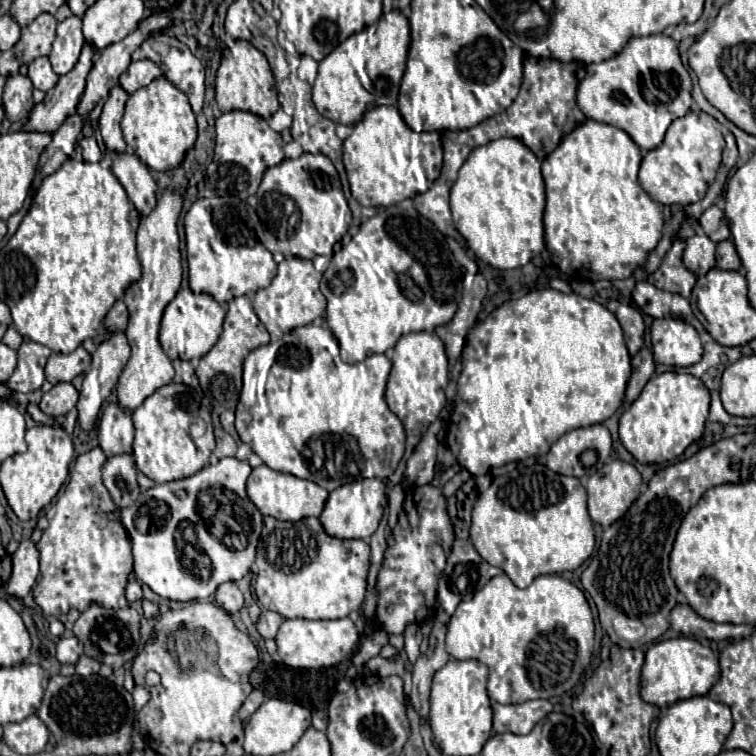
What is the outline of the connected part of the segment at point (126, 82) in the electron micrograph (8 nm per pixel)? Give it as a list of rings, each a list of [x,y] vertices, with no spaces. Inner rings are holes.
[[[143,59],[143,61],[133,61],[127,71],[119,77],[119,85],[131,95],[135,93],[137,89],[149,85],[153,79],[161,77],[163,71],[149,59]]]

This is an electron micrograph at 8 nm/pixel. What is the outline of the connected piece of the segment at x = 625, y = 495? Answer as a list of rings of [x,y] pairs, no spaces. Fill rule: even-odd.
[[[609,459],[595,475],[589,477],[587,487],[585,487],[587,489],[589,515],[591,515],[593,523],[599,523],[601,527],[607,527],[607,525],[615,523],[621,515],[625,515],[625,511],[631,507],[631,503],[639,497],[641,483],[643,483],[643,479],[631,463],[625,463],[621,459]]]

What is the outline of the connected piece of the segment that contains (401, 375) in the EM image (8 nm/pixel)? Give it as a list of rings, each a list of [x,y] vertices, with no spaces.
[[[409,333],[403,335],[395,345],[395,369],[389,375],[385,401],[391,411],[401,419],[405,429],[415,425],[433,423],[445,405],[447,387],[447,355],[443,341],[435,333]]]

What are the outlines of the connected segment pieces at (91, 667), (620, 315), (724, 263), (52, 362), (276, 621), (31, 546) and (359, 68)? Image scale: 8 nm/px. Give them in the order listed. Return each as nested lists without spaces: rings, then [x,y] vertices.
[[[81,655],[81,657],[79,657],[79,663],[75,665],[75,673],[81,675],[81,677],[87,677],[87,675],[99,673],[99,667],[101,667],[99,661],[95,661],[95,659],[87,657],[87,655]]]
[[[611,301],[609,309],[615,313],[621,325],[627,347],[629,347],[629,355],[635,355],[644,345],[646,327],[642,312],[633,304],[621,304],[617,301]]]
[[[731,239],[721,241],[717,245],[715,257],[717,257],[717,267],[719,269],[739,269],[741,267],[741,259],[739,259],[739,255],[737,255],[735,245],[733,245]]]
[[[77,347],[69,355],[53,353],[45,365],[45,379],[51,385],[61,381],[71,381],[77,375],[81,375],[89,367],[89,363],[91,363],[91,355],[83,347]]]
[[[265,609],[265,611],[261,611],[255,627],[257,627],[257,631],[259,631],[259,635],[261,635],[263,639],[273,639],[281,623],[283,623],[283,617],[281,617],[279,613]]]
[[[31,539],[19,543],[11,555],[11,567],[11,579],[5,583],[5,589],[13,597],[25,597],[39,575],[39,551]]]
[[[397,9],[381,15],[375,25],[350,36],[319,63],[319,73],[313,83],[313,103],[317,111],[335,123],[355,125],[377,105],[396,106],[407,49],[409,21]]]

